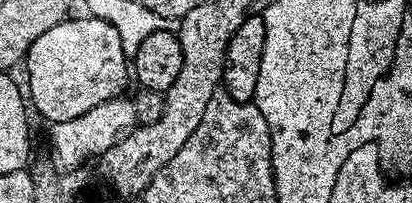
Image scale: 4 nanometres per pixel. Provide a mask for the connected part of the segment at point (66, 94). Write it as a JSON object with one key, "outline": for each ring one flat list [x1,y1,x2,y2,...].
{"outline":[[75,19,62,20,53,30,45,30,29,46,25,57,30,107,51,124,81,118,81,114,101,106,101,102,120,99,126,93,127,76,129,80,129,58,121,50,121,34,109,22]]}

